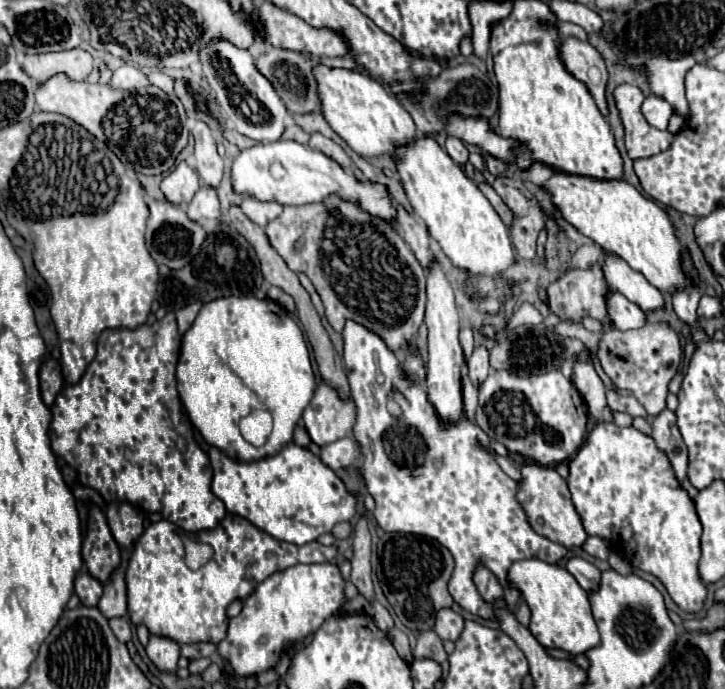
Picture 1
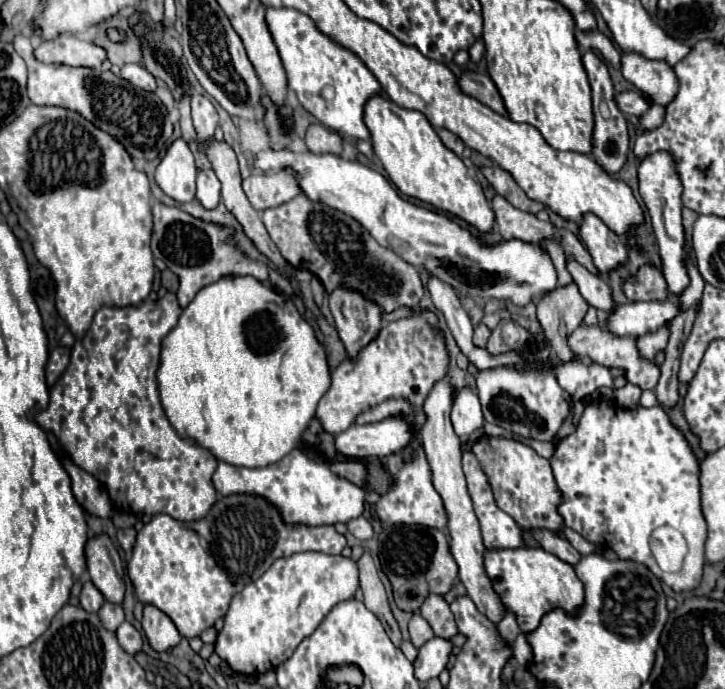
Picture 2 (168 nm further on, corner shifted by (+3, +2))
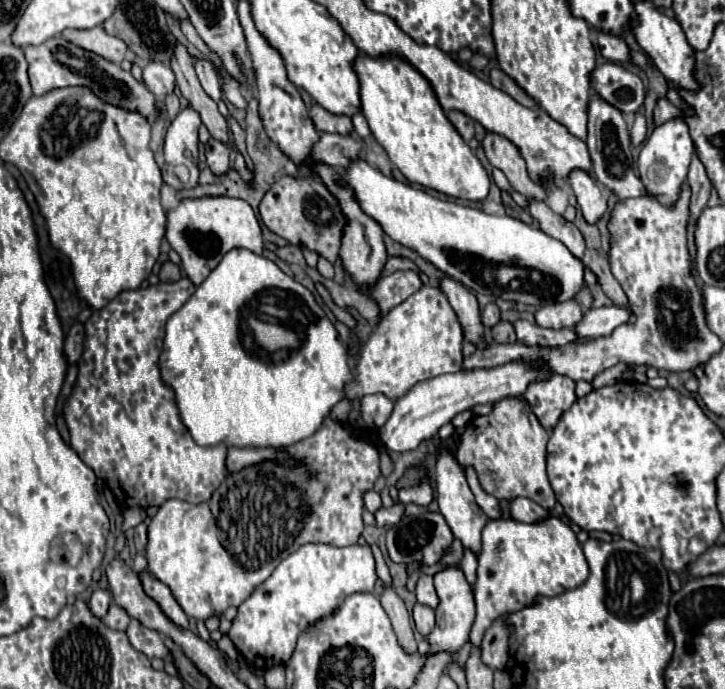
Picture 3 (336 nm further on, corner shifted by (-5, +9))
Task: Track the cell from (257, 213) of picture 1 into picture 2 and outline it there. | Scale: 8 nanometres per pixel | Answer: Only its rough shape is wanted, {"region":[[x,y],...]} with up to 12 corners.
{"region":[[292,170],[250,174],[242,188],[258,212],[300,194]]}

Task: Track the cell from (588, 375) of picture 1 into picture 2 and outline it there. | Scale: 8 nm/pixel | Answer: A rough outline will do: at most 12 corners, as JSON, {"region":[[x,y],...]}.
{"region":[[574,282],[538,300],[538,320],[558,360],[576,356],[568,336],[582,324],[588,302]]}

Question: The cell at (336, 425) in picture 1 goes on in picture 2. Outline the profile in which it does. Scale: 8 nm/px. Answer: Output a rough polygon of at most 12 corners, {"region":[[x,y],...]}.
{"region":[[420,310],[332,372],[316,410],[344,432],[388,398],[422,408],[448,372],[436,316]]}

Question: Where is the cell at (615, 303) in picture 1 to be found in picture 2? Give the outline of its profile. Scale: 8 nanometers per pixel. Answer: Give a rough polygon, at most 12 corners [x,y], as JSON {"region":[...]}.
{"region":[[576,262],[568,272],[582,298],[596,310],[618,308],[612,288]]}

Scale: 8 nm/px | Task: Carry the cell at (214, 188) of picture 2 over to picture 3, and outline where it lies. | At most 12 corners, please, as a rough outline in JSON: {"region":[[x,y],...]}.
{"region":[[210,137],[204,153],[212,173],[230,169],[230,147]]}

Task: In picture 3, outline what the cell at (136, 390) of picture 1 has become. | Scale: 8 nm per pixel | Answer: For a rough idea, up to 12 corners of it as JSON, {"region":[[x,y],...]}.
{"region":[[122,291],[86,321],[70,445],[120,505],[208,501],[158,357],[194,293]]}

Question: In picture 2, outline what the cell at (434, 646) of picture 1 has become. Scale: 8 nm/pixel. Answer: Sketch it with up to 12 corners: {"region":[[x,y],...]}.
{"region":[[420,614],[408,624],[414,648],[434,638],[430,624]]}

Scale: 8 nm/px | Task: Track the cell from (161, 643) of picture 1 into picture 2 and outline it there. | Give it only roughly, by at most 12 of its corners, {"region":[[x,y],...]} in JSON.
{"region":[[144,606],[142,628],[156,652],[180,642],[174,622]]}

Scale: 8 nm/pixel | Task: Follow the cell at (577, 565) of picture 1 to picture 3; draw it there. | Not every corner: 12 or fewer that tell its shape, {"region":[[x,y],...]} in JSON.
{"region":[[532,499],[508,501],[512,517],[534,523],[548,517]]}

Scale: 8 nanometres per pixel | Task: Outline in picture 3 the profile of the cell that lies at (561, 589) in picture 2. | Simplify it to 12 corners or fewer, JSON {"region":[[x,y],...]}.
{"region":[[490,519],[476,569],[478,647],[502,615],[588,577],[576,533]]}

